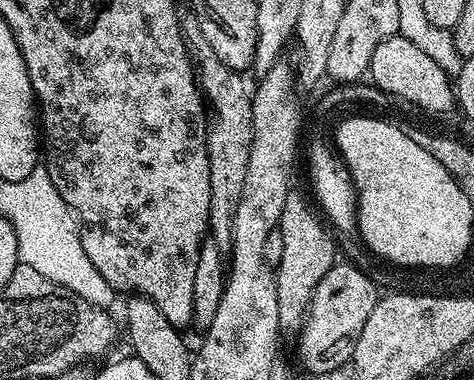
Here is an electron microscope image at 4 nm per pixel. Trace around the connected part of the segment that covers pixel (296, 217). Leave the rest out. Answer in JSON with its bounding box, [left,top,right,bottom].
[276,193,336,333]

